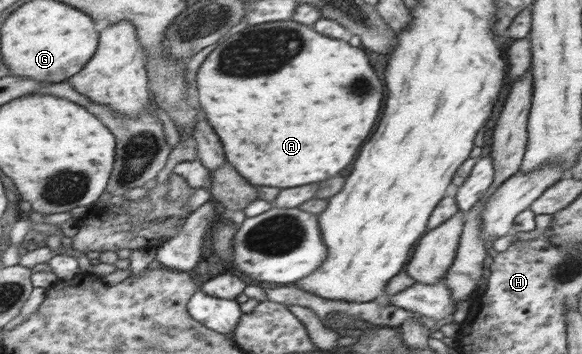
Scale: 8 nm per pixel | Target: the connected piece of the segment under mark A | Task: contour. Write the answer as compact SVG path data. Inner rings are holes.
M275 21L263 23L255 26L246 26L242 31L229 35L223 39L219 45L213 47L213 51L205 57L196 71L195 83L197 85L197 101L199 107L205 113L207 123L219 135L225 159L231 163L231 167L251 185L265 185L265 187L293 187L293 185L305 185L305 183L317 183L323 179L329 179L343 171L355 157L359 145L365 141L365 135L369 135L373 123L377 121L379 107L381 107L381 97L383 97L383 87L381 81L375 77L367 55L361 49L355 49L347 45L345 40L327 37L314 30L311 26L305 26L295 21Z

